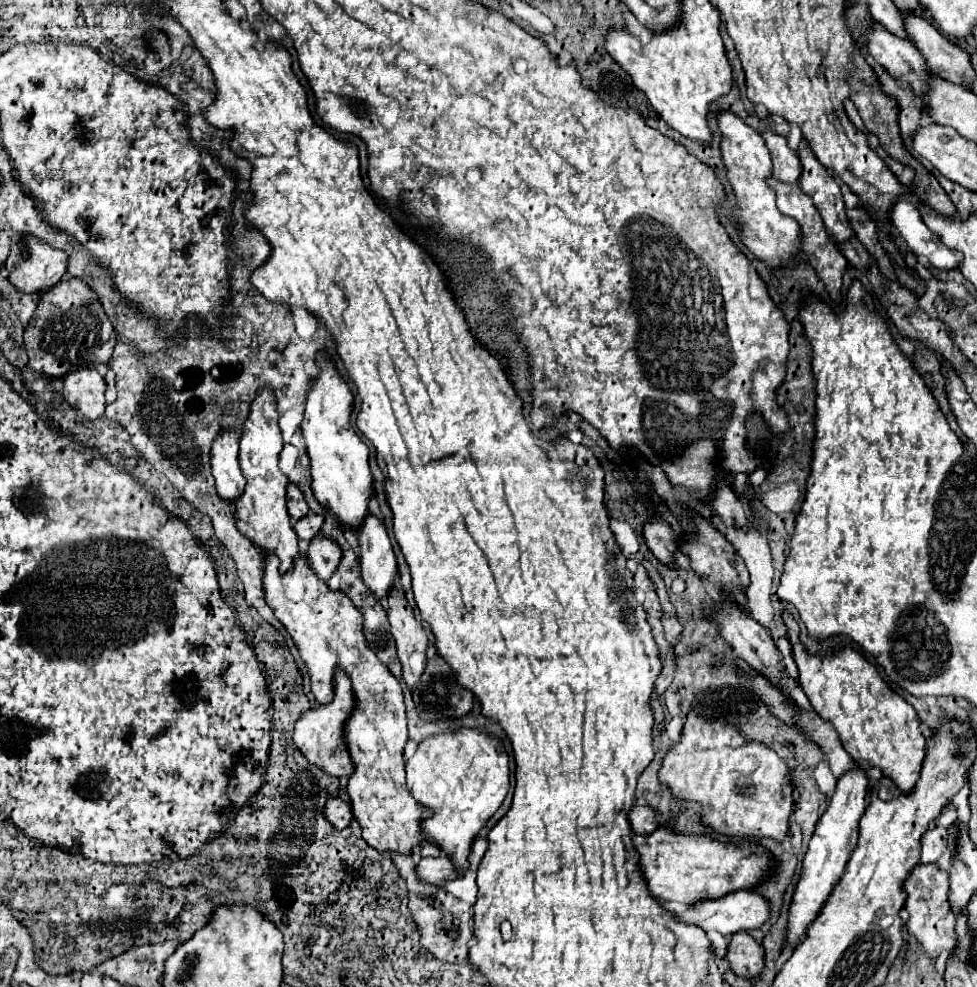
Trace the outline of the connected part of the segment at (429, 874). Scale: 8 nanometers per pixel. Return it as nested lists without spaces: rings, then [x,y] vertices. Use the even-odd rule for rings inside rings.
[[[444,855],[424,857],[416,867],[416,875],[420,881],[438,885],[438,887],[442,887],[446,881],[458,877],[458,875],[454,875],[454,867],[450,867],[450,859],[446,859]]]

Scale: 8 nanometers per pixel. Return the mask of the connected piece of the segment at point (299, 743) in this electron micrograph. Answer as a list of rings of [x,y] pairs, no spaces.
[[[338,669],[336,679],[334,679],[334,701],[306,711],[296,721],[296,729],[294,729],[296,747],[300,749],[300,753],[306,757],[310,765],[322,769],[330,777],[348,777],[350,771],[354,771],[346,745],[342,745],[342,721],[346,719],[346,715],[350,715],[352,707],[354,707],[354,697],[350,691],[350,679],[346,677],[344,671]]]

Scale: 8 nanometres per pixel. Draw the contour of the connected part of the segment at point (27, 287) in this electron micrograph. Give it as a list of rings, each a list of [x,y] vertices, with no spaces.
[[[18,235],[18,239],[14,239],[12,243],[12,253],[6,259],[8,281],[22,293],[38,293],[38,295],[42,295],[46,289],[54,287],[62,279],[62,275],[66,273],[66,265],[68,265],[68,255],[64,251],[46,247],[46,243],[30,235],[26,237]]]

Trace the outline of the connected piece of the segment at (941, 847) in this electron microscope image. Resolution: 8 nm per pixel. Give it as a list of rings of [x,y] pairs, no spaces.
[[[936,825],[934,829],[926,831],[922,837],[922,859],[920,863],[936,863],[948,849],[948,831],[942,825]]]

